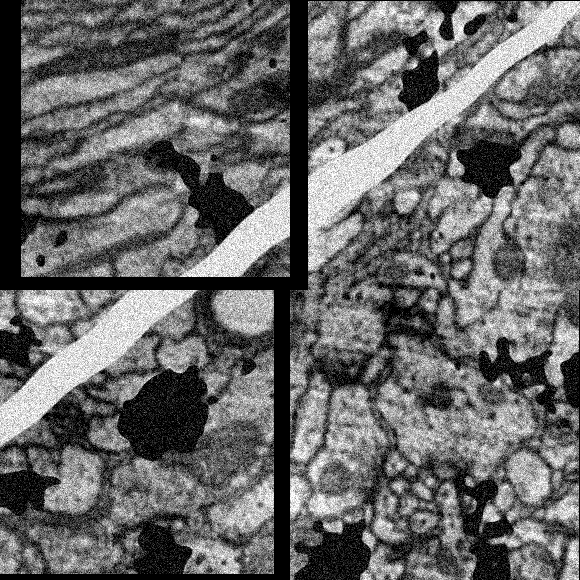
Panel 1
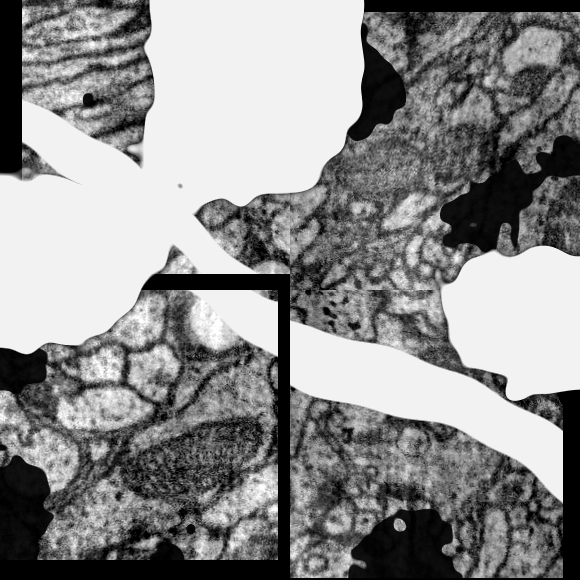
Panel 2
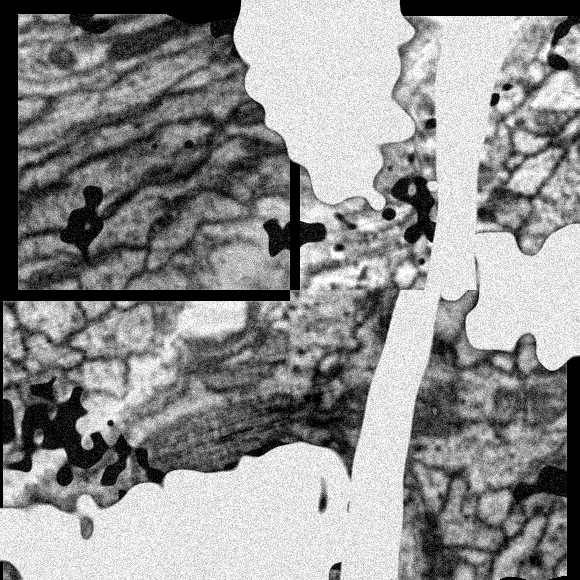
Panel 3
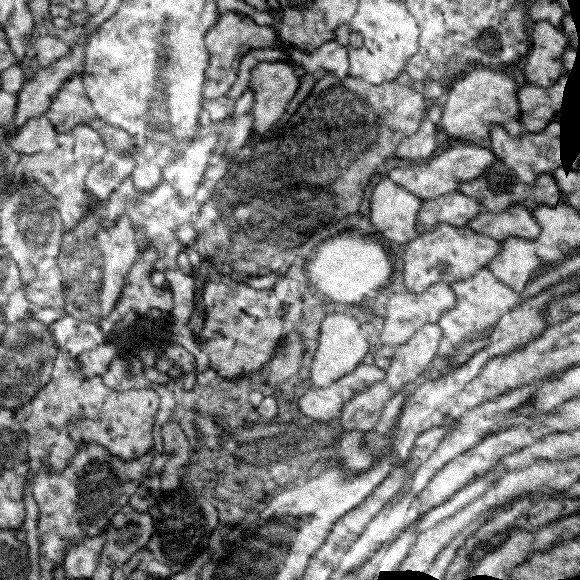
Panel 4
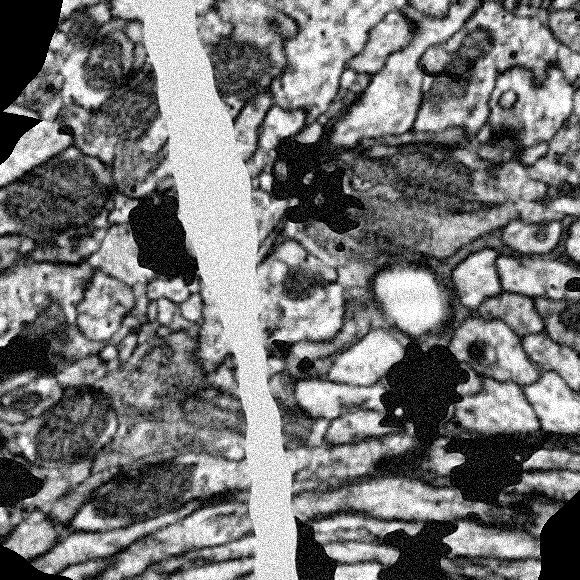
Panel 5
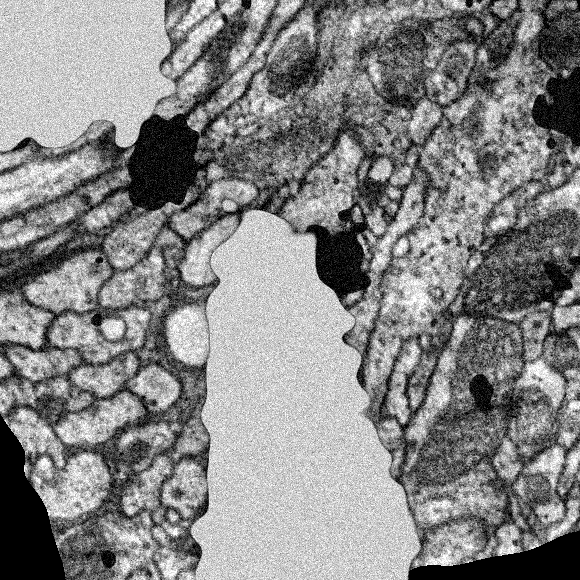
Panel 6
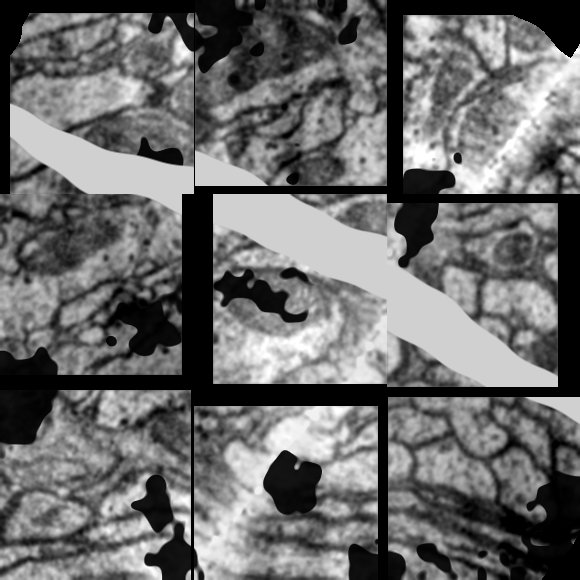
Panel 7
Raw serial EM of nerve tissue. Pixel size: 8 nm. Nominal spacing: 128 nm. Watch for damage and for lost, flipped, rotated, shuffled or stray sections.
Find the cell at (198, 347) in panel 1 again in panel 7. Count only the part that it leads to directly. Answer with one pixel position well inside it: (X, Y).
(459, 293)

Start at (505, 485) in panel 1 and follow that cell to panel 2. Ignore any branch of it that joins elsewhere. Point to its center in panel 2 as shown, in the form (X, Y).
(467, 529)

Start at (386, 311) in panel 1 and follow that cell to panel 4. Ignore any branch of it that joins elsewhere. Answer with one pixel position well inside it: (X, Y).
(241, 327)

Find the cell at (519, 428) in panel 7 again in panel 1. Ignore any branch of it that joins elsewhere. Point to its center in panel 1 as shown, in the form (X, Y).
(56, 342)

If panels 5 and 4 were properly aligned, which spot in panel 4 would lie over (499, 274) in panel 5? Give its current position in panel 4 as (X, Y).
(418, 193)

